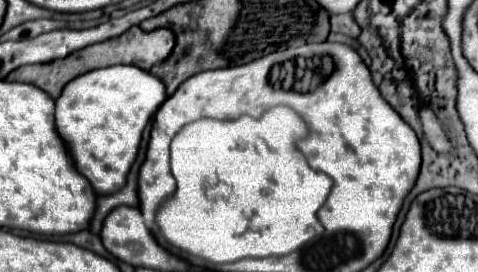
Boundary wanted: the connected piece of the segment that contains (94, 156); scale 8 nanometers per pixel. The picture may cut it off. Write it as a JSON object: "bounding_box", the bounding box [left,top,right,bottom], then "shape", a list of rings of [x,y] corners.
{"bounding_box":[55,66,163,196],"shape":[[[135,66],[97,68],[65,84],[61,96],[55,100],[55,130],[73,166],[89,180],[97,196],[113,194],[125,186],[127,172],[137,156],[141,132],[163,100],[163,82]]]}

